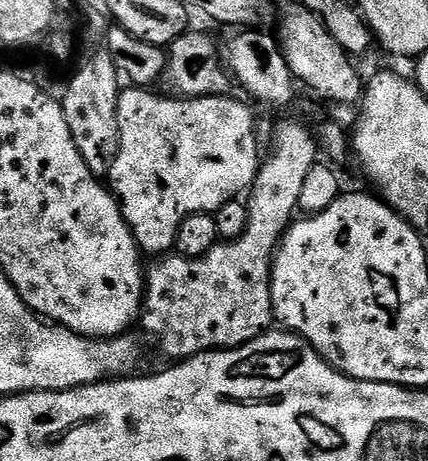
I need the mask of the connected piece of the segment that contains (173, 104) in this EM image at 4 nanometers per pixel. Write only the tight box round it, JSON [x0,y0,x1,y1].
[108,86,259,258]

